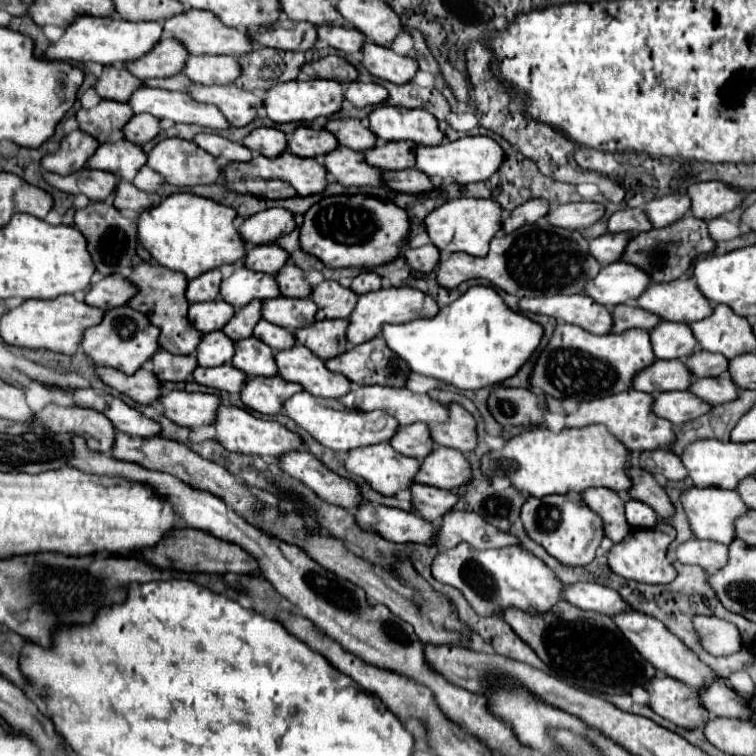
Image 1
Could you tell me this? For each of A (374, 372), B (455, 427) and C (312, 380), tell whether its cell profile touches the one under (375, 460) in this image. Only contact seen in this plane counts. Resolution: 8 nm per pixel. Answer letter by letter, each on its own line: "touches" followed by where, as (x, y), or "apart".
A: apart
B: apart
C: apart

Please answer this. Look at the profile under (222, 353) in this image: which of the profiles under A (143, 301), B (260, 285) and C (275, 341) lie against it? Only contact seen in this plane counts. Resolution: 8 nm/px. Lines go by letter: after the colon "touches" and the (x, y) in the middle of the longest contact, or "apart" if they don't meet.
A: touches (198, 344)
B: apart
C: apart

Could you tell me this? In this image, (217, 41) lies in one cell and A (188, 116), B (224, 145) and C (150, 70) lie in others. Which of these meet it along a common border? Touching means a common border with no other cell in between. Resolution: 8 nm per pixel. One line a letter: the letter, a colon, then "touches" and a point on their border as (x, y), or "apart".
A: apart
B: apart
C: touches (180, 41)

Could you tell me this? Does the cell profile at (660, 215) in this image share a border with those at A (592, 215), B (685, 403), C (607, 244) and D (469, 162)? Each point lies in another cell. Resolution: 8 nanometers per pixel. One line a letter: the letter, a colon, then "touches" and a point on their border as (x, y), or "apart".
A: apart
B: apart
C: apart
D: apart

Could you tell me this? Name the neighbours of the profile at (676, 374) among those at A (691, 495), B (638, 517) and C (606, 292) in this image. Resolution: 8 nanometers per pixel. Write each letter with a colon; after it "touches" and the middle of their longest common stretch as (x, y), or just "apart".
A: apart
B: apart
C: apart

